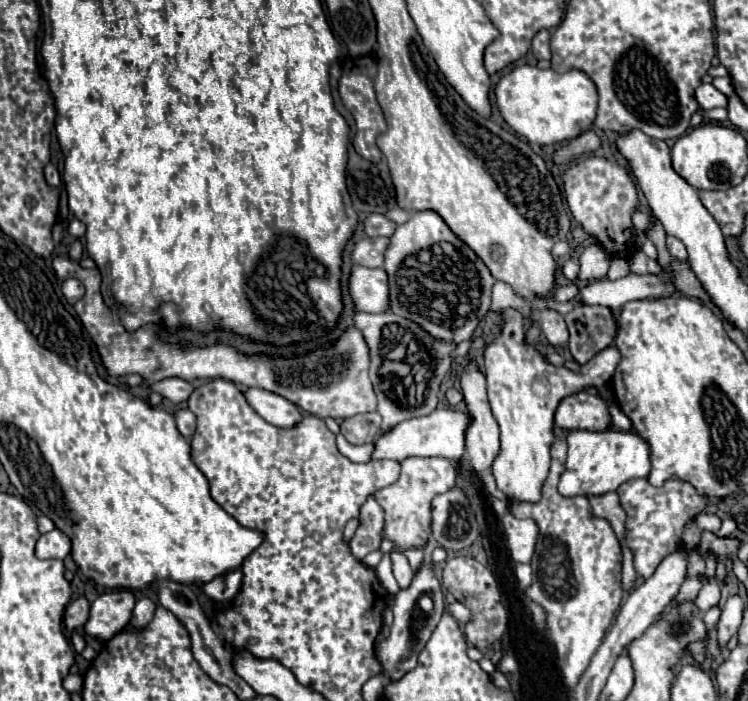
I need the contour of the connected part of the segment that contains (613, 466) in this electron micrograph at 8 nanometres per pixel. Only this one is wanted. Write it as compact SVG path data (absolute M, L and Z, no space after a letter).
M607 428L603 432L573 430L567 436L567 446L567 464L559 480L559 492L563 496L599 496L617 490L627 480L645 478L651 470L649 444L637 432L625 432L617 428Z

